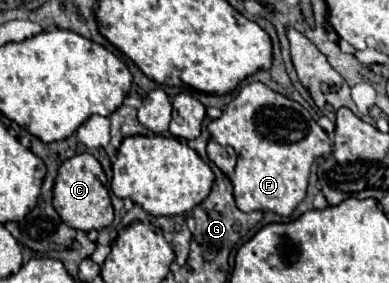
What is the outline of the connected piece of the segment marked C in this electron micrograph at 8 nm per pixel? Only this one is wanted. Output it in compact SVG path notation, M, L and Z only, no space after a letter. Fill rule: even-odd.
M76 154L68 158L60 168L54 180L54 200L52 206L60 218L74 230L102 230L112 224L114 210L108 196L108 180L100 162L92 154Z

